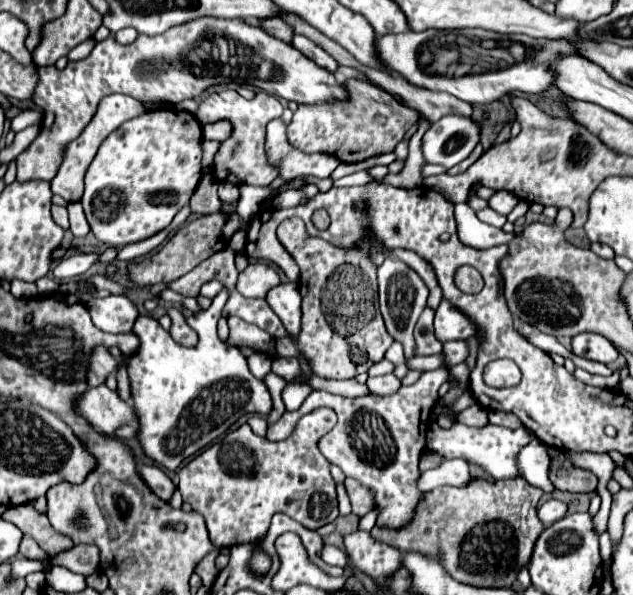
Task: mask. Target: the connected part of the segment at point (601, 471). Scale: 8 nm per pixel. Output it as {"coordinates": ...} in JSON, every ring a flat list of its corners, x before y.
{"coordinates":[[565,451,567,459,575,463,579,469,589,469,593,475,599,479,599,497,601,497,601,509,597,513,597,527,599,533,607,529,607,517,609,517,609,507,611,507,611,493,607,491,607,483,613,477,613,471,617,469,617,463,607,455,607,453,595,453,595,451]]}

